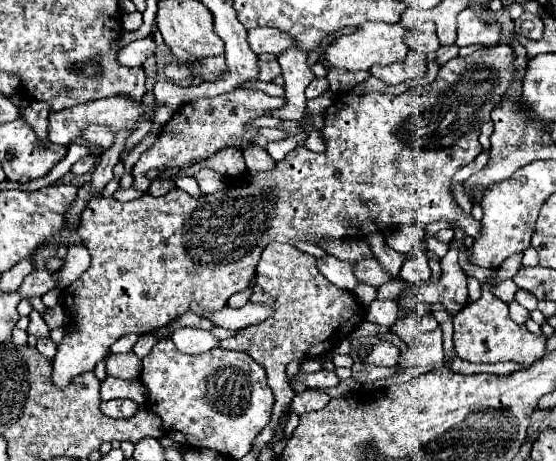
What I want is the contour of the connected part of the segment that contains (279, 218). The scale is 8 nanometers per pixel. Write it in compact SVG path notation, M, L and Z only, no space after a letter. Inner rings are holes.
M469 55L469 57L457 57L453 61L449 61L447 65L443 65L439 69L439 77L435 79L435 83L427 85L427 87L411 87L401 95L391 95L391 93L365 93L365 95L355 95L353 91L347 93L339 93L335 97L335 103L325 111L325 123L323 123L323 143L325 143L325 151L323 153L313 153L305 147L299 147L291 153L285 155L283 161L275 163L275 167L271 171L261 171L261 173L243 173L235 179L231 179L231 183L227 185L225 191L217 191L213 195L201 195L201 197L191 197L181 189L171 189L167 195L163 197L153 197L149 193L145 193L139 199L127 201L127 203L119 203L115 199L107 199L107 197L95 197L89 201L87 209L81 215L81 225L79 225L79 237L83 239L83 245L89 249L91 253L91 267L73 283L63 291L63 305L69 309L71 317L73 317L73 325L65 329L65 337L63 341L57 345L57 355L53 359L53 383L57 387L65 387L69 385L69 381L73 377L77 377L79 373L85 371L93 371L95 365L109 353L109 347L123 335L127 333L135 333L135 335L145 335L151 333L159 327L169 325L171 321L175 321L179 315L183 315L185 311L189 311L191 303L199 303L205 309L221 309L227 305L227 299L239 291L245 291L255 275L255 267L259 263L259 257L263 253L263 249L267 247L267 243L271 241L287 241L289 245L293 245L295 241L303 241L303 243L311 243L317 245L321 239L347 239L347 237L367 237L369 233L383 233L393 225L417 225L419 229L425 229L429 223L435 221L449 221L451 229L463 229L463 233L467 237L477 237L481 223L475 221L473 217L469 217L467 213L463 213L459 209L459 205L455 203L453 195L451 195L451 179L455 175L457 169L465 167L467 163L471 163L481 151L481 143L477 141L479 137L479 127L481 121L489 121L489 113L493 109L493 105L501 103L503 95L507 93L509 85L511 85L511 67L507 67L509 71L485 71L485 55Z

